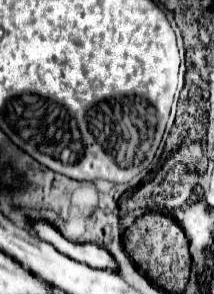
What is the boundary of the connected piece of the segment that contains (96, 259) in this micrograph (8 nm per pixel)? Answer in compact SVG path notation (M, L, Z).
M44 221L32 223L32 231L34 231L38 237L48 239L48 243L52 243L60 253L64 253L64 255L68 255L68 257L72 257L72 259L78 259L78 261L82 261L82 263L88 263L90 267L116 271L116 263L114 263L112 255L110 255L106 249L102 249L102 247L98 247L98 245L94 245L94 243L82 243L82 245L80 245L80 243L72 243L72 241L64 239L58 229L50 227L50 225L44 223Z

